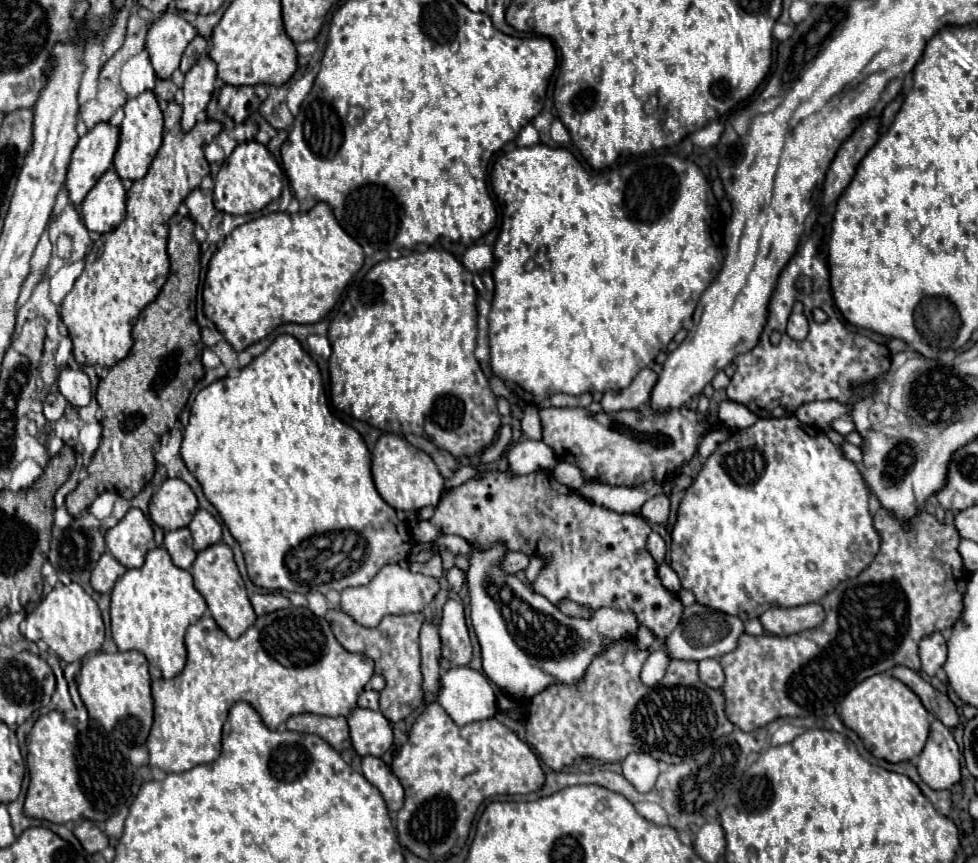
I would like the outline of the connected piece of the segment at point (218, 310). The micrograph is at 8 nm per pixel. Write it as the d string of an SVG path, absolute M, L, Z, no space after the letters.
M327 204L309 212L275 212L237 226L213 254L203 286L205 316L239 352L277 326L323 320L364 264L363 248L339 226Z

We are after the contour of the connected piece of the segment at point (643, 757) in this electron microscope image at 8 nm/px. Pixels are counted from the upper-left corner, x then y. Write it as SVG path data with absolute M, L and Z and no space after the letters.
M629 754L623 762L623 776L639 790L649 792L659 776L659 762L647 754Z

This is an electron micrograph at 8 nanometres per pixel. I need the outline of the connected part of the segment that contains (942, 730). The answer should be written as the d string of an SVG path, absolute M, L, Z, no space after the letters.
M937 718L931 722L929 740L919 756L917 772L933 790L947 790L961 782L961 752L953 732Z

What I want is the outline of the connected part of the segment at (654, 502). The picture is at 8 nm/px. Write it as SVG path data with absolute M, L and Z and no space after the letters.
M659 494L649 498L641 508L639 516L643 516L647 522L653 522L653 524L665 524L669 518L669 496Z

